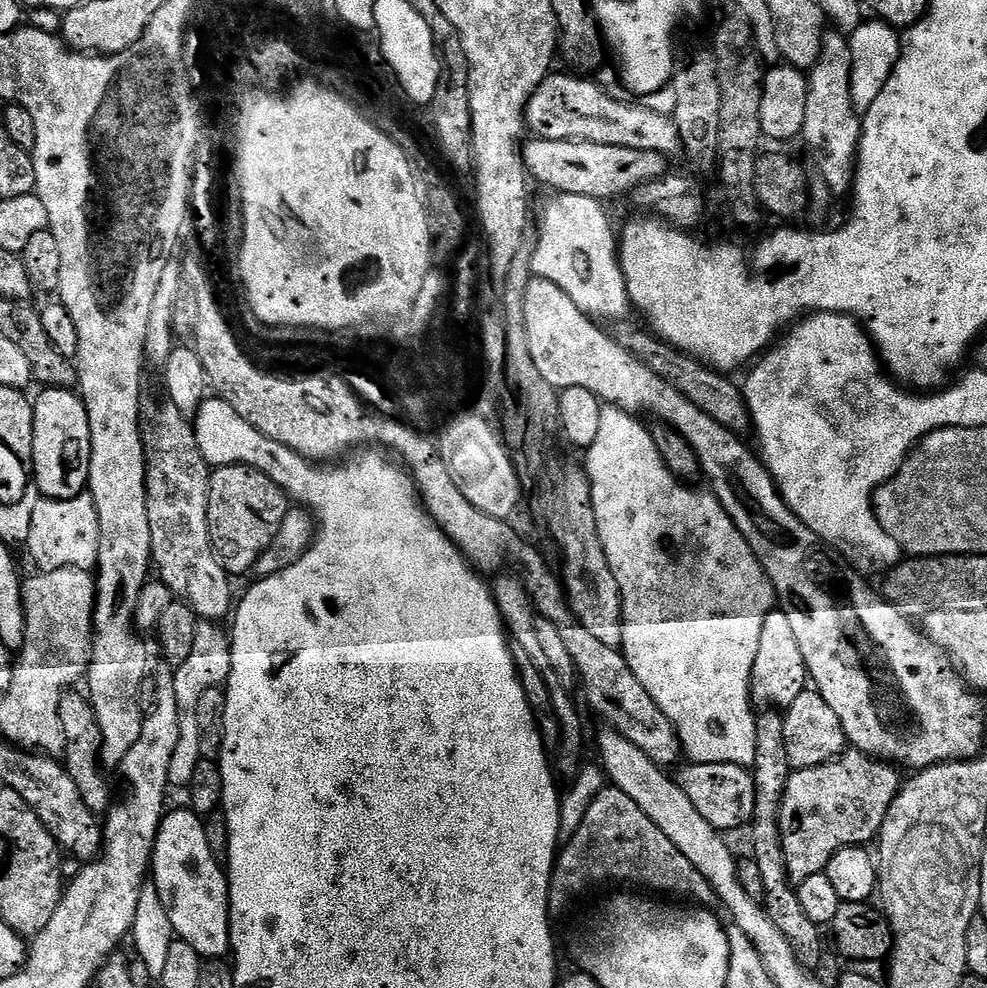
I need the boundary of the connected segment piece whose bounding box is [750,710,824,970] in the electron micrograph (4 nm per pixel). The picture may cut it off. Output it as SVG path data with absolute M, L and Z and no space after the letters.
M764 710L756 718L756 741L754 742L754 762L751 769L754 778L754 814L752 831L752 852L750 858L758 862L758 871L762 877L762 907L768 913L770 922L782 930L786 942L794 950L798 962L809 970L819 969L820 959L824 956L824 940L820 937L821 925L809 918L798 902L798 894L786 870L786 856L782 854L782 836L780 834L780 804L784 801L788 779L794 769L786 754L786 726L779 711Z

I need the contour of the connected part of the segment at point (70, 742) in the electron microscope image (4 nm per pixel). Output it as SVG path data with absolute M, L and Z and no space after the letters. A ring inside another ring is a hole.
M79 691L65 692L59 706L62 717L62 734L66 734L66 750L62 757L64 769L74 778L74 786L78 786L78 794L82 794L82 802L90 806L90 810L97 814L104 814L113 807L112 788L108 785L106 769L100 762L102 750L102 730L98 726L98 718L92 709L92 701L79 696Z

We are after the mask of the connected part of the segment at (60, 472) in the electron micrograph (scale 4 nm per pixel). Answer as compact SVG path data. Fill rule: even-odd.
M45 387L40 397L34 400L34 454L32 455L31 475L34 488L41 497L50 500L69 500L85 495L90 474L90 418L83 400L73 389Z

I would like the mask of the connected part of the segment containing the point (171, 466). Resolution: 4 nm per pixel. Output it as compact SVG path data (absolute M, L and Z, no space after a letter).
M164 402L161 408L145 407L142 412L142 435L144 457L148 463L146 490L148 491L148 513L150 514L150 542L152 543L152 564L160 571L159 579L172 591L177 601L189 604L200 620L224 622L234 608L232 584L228 571L216 560L210 542L208 525L208 478L210 466L198 450L198 438L193 421L178 410L171 402Z

